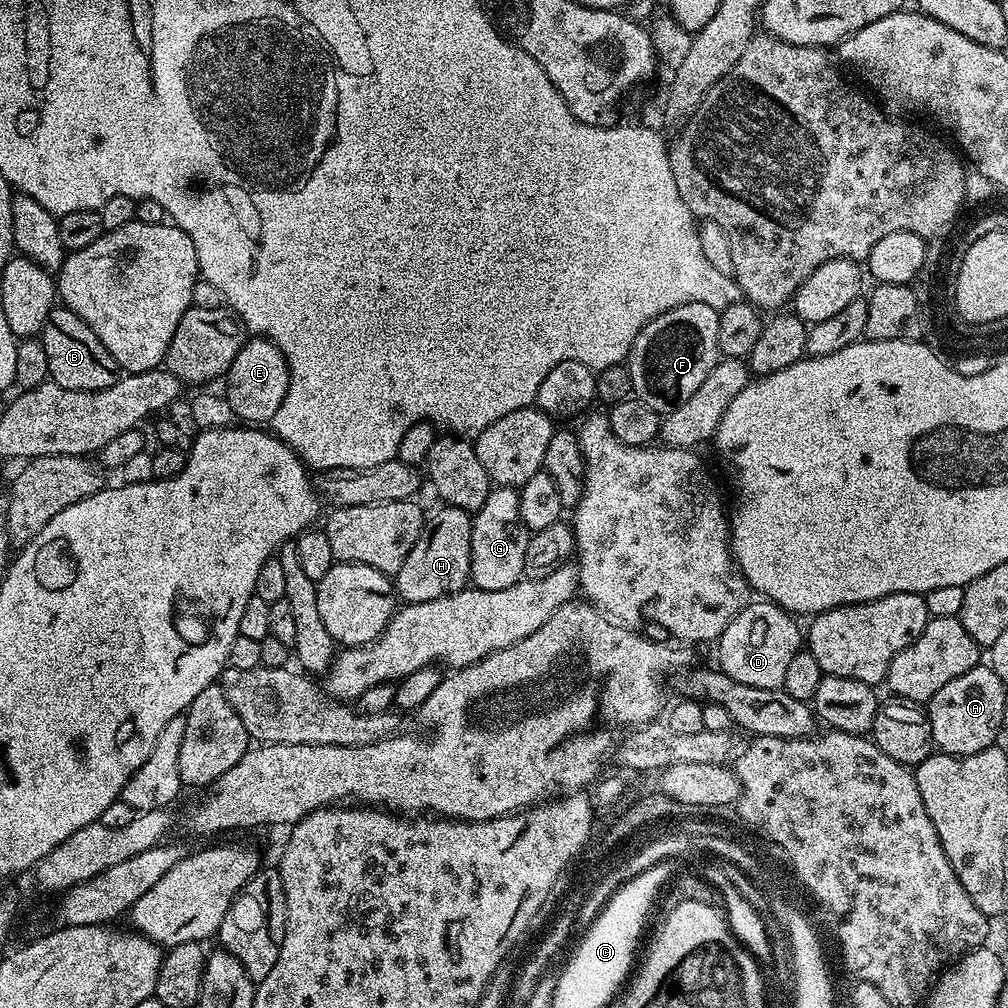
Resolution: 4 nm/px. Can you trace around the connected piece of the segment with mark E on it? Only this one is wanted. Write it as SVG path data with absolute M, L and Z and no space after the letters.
M263 338L245 339L242 350L238 350L238 358L228 367L226 381L228 390L226 397L235 419L248 426L264 426L278 414L278 406L282 406L282 398L286 398L286 390L290 382L286 358L274 346Z

